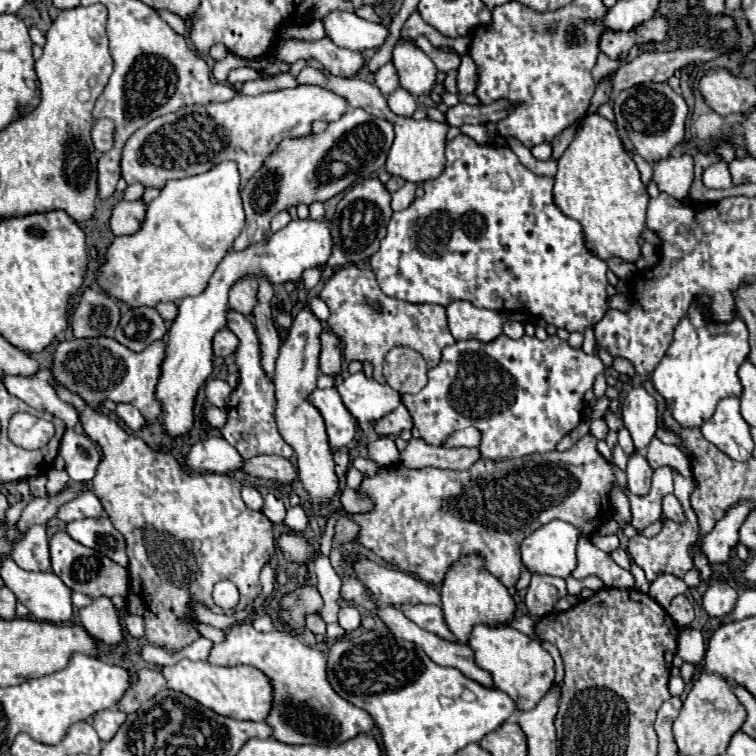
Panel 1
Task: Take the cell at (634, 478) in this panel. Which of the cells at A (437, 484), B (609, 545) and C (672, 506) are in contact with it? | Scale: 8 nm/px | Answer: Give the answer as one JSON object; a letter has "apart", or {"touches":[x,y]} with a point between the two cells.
{"A":{"touches":[631,491]},"B":"apart","C":"apart"}

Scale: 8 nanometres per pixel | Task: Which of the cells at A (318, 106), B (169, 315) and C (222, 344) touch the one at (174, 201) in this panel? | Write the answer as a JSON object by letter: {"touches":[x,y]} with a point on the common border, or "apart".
{"A":{"touches":[208,170]},"B":{"touches":[166,301]},"C":"apart"}

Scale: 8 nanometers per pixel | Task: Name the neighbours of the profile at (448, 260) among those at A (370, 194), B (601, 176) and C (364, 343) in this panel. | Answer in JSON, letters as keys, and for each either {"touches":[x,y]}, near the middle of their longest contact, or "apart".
{"A":{"touches":[382,238]},"B":{"touches":[577,222]},"C":{"touches":[400,299]}}

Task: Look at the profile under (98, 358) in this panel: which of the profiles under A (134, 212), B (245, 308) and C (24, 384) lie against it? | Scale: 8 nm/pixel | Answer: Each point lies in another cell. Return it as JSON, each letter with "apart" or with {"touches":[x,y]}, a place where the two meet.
{"A":"apart","B":"apart","C":{"touches":[51,372]}}

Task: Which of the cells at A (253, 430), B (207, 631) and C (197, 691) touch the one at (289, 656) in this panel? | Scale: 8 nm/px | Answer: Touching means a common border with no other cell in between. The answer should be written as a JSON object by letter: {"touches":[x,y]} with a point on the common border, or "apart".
{"A":"apart","B":{"touches":[224,638]},"C":{"touches":[255,668]}}

